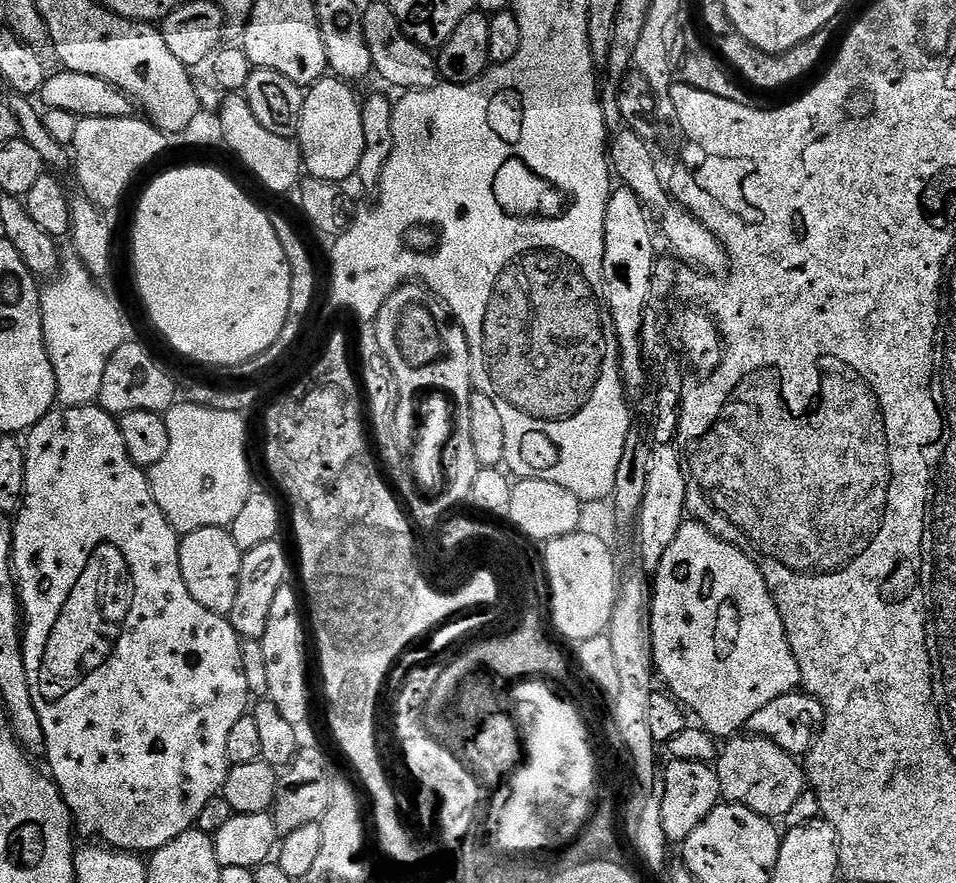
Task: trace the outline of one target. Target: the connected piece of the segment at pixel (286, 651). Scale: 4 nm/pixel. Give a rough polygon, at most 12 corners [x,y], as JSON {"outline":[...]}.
{"outline":[[288,582],[262,641],[267,699],[286,722],[308,720],[301,597]]}

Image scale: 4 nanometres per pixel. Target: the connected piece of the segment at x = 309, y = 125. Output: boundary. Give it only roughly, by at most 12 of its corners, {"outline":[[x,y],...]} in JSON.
{"outline":[[325,75],[307,89],[298,143],[313,180],[362,162],[362,100]]}

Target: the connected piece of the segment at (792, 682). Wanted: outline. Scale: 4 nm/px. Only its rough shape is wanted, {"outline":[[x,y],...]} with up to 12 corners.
{"outline":[[685,522],[655,671],[731,738],[802,684],[759,563]]}

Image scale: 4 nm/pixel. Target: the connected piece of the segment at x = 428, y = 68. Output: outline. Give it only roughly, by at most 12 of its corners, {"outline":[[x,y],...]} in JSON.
{"outline":[[387,3],[363,9],[375,75],[399,90],[433,88],[437,57]]}

